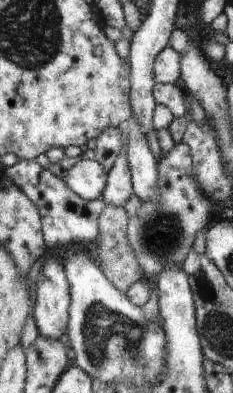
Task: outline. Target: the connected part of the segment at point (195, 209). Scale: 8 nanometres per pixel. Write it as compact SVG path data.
M184 141L174 144L168 154L160 154L158 164L158 182L156 182L156 200L142 200L137 215L128 221L127 236L135 251L136 260L143 268L147 280L156 280L160 272L170 267L182 268L186 252L192 246L192 240L198 230L204 228L210 214L210 204L198 188L199 180L194 180L194 159L190 146Z

